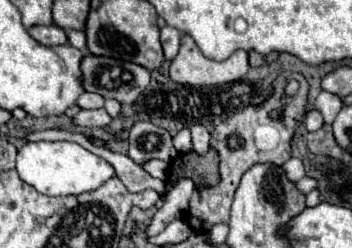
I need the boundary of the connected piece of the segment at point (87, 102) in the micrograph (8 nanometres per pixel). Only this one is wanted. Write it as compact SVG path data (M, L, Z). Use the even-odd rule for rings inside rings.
M83 93L79 99L77 99L77 105L81 109L99 109L103 107L105 99L101 95L95 95L95 93Z

